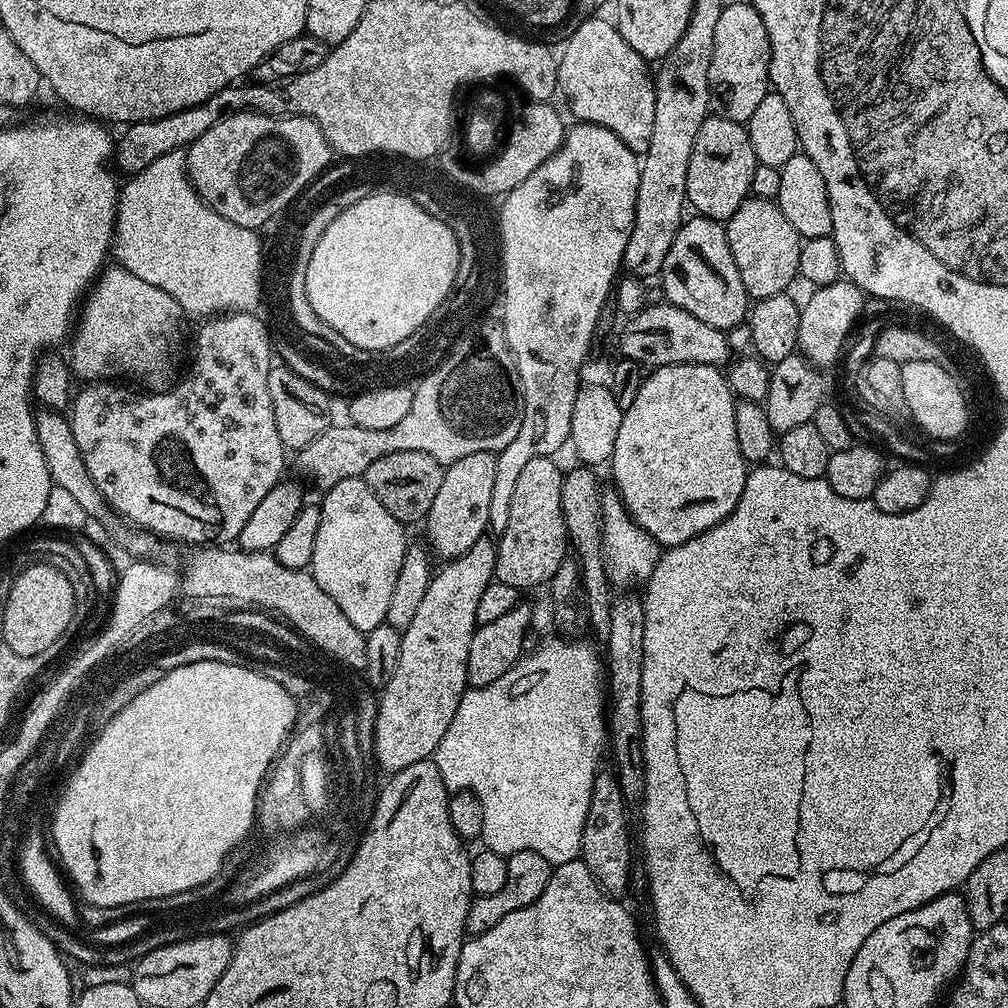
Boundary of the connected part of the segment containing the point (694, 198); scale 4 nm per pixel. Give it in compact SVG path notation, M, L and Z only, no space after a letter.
M715 114L708 115L702 122L702 130L698 130L698 138L694 138L694 150L690 154L690 162L686 170L687 203L691 207L693 204L696 207L695 211L706 219L726 222L732 217L734 210L738 210L738 206L742 206L742 202L749 199L756 165L747 127Z

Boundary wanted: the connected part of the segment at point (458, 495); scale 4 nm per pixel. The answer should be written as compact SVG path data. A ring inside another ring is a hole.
M494 452L466 454L466 458L458 458L458 462L447 465L442 478L442 487L434 498L434 506L430 506L426 517L428 524L427 547L433 557L447 562L466 554L474 542L485 539L488 519L492 516L492 491L496 488L496 457Z

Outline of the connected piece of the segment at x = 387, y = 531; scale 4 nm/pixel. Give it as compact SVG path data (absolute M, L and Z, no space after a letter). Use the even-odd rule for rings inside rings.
M355 476L338 482L333 488L323 493L324 500L319 501L322 522L318 522L318 539L314 541L314 558L310 571L314 582L334 598L334 603L346 618L358 630L367 634L386 621L386 610L390 610L390 598L394 595L394 586L398 582L398 570L402 570L402 558L410 543L404 537L405 525L400 523L382 502L378 502L378 494L370 490L363 478Z

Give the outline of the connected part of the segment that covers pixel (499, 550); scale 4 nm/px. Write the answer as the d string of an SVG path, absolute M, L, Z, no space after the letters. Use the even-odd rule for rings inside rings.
M551 456L530 458L511 481L508 517L496 545L495 579L501 584L514 586L517 590L547 585L569 555L568 531L562 514L565 473L560 472L556 462Z

